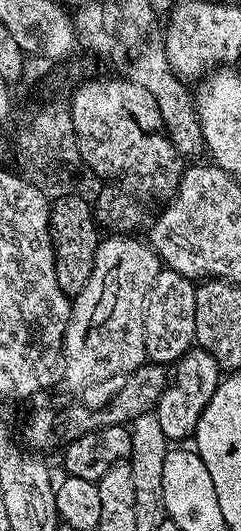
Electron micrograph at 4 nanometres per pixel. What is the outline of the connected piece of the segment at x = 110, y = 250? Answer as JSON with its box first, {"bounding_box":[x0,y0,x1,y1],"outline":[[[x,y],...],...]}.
{"bounding_box":[62,233,164,387],"outline":[[[114,233],[111,239],[103,238],[94,254],[94,266],[85,276],[86,284],[82,292],[72,299],[70,320],[62,346],[62,367],[64,379],[74,387],[86,387],[89,383],[102,383],[117,380],[119,377],[135,371],[137,367],[147,362],[144,349],[144,313],[146,298],[156,281],[156,277],[164,269],[164,264],[158,258],[149,242],[130,239],[129,234]]]}

